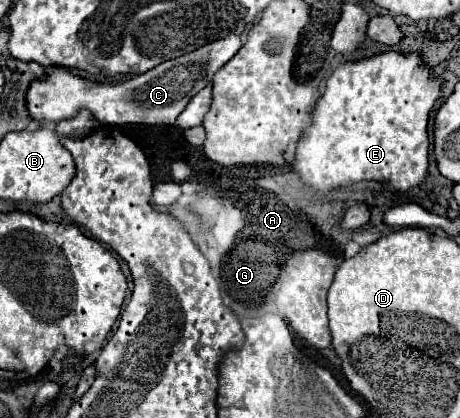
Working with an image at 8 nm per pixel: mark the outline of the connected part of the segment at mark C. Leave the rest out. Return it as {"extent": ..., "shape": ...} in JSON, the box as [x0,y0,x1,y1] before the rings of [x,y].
{"extent":[27,33,241,125],"shape":[[[229,33],[223,39],[199,47],[197,51],[165,61],[143,75],[107,85],[81,79],[73,75],[71,69],[51,67],[45,71],[45,81],[31,83],[27,109],[33,113],[31,117],[41,123],[57,123],[73,117],[79,109],[89,109],[101,123],[109,125],[175,125],[177,115],[185,109],[193,95],[213,81],[213,75],[241,49],[241,45],[241,37],[237,33]]]}

